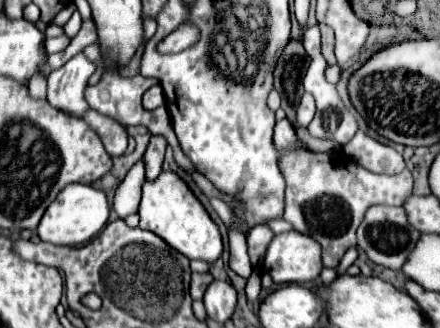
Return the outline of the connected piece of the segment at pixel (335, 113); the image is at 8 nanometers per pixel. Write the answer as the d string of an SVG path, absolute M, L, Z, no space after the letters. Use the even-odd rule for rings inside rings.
M318 23L310 27L306 30L303 38L303 46L306 54L311 58L308 73L304 77L304 91L312 93L312 97L316 99L316 115L314 115L314 119L308 125L308 133L312 137L318 137L318 139L330 139L330 141L336 141L338 145L346 145L354 137L354 133L358 131L358 123L350 115L350 111L344 107L344 103L340 101L340 97L336 97L336 87L330 85L324 79L327 62L321 54L321 34L318 28Z

